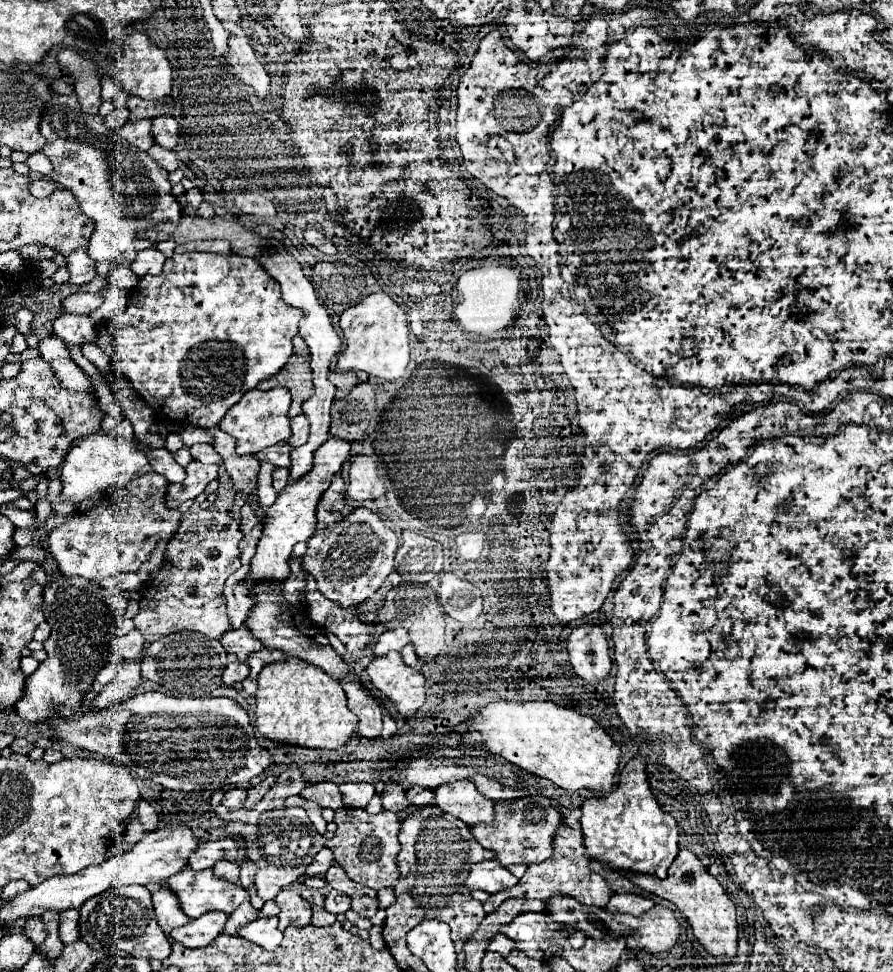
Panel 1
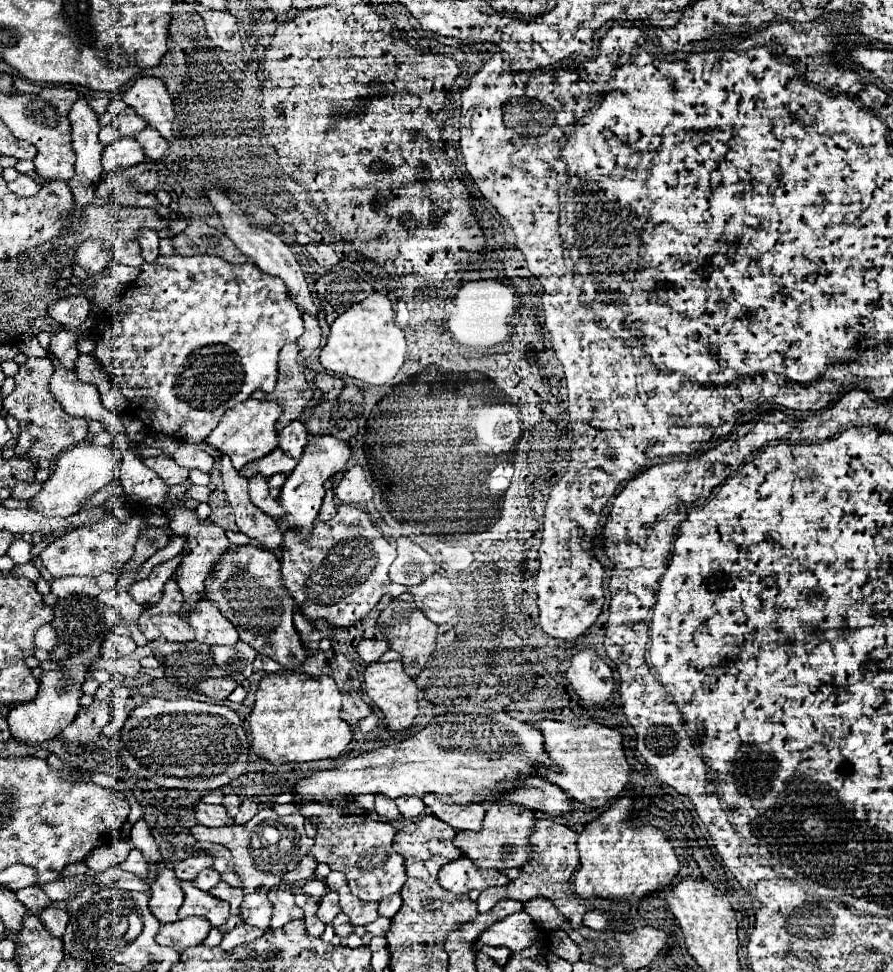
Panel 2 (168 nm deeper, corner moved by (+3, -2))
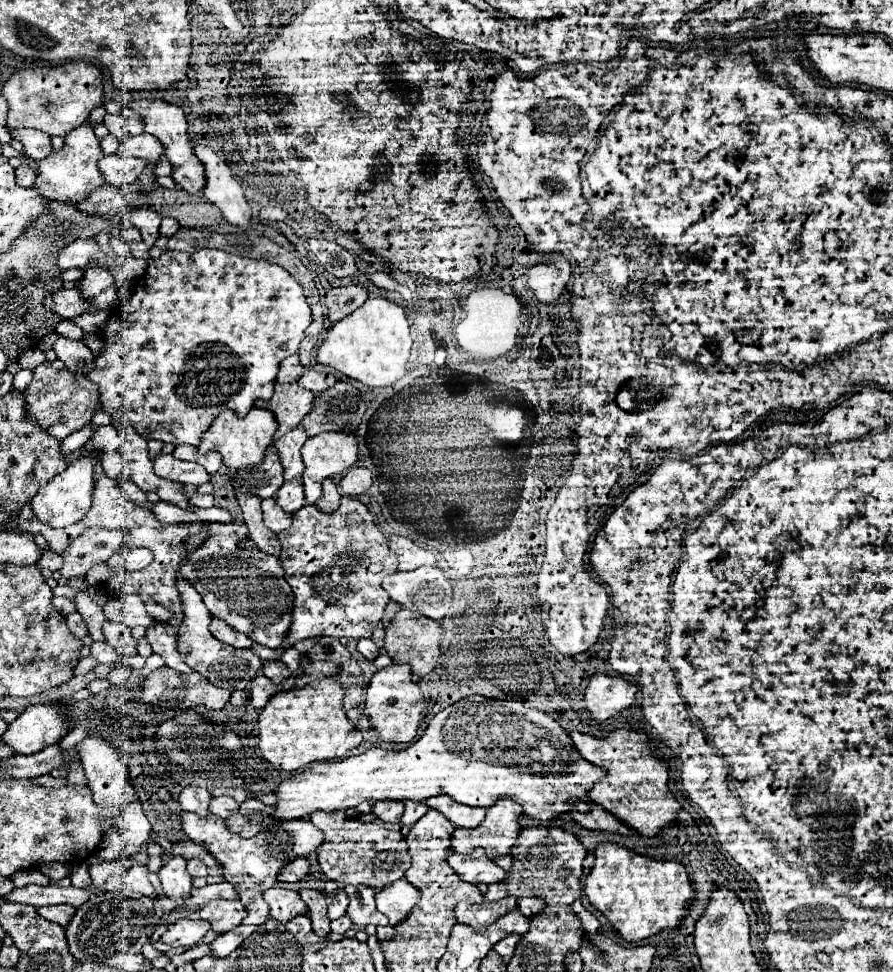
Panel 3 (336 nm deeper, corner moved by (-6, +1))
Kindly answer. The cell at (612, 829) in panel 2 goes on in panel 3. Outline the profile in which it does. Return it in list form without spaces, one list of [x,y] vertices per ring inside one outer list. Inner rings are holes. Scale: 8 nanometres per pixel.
[[[614,842],[598,844],[594,856],[594,866],[584,880],[586,898],[612,922],[624,940],[636,942],[648,938],[662,928],[680,924],[686,916],[684,908],[692,902],[694,890],[686,866],[680,860],[656,860]]]

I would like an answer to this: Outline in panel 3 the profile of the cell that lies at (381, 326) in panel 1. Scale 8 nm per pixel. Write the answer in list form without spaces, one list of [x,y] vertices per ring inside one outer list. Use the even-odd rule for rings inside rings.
[[[368,298],[356,312],[334,324],[318,350],[318,362],[356,378],[366,386],[390,386],[406,374],[410,356],[410,326],[404,308],[388,298]]]

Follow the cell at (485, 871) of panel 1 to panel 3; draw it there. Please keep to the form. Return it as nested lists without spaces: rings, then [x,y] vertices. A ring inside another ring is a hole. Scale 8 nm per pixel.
[[[484,852],[474,854],[452,854],[448,858],[452,870],[466,882],[472,884],[496,884],[506,878],[506,872],[496,866]]]

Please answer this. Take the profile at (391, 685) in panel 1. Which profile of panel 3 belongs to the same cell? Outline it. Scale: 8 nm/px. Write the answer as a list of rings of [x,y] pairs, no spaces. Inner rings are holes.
[[[392,664],[388,668],[378,670],[366,690],[364,700],[364,712],[372,720],[372,728],[378,732],[378,736],[386,742],[412,742],[424,710],[424,696],[420,686],[412,680],[412,672],[408,664]]]

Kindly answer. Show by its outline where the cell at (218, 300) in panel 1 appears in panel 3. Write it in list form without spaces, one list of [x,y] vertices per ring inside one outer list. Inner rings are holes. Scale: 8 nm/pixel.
[[[166,250],[158,258],[148,260],[146,274],[136,280],[132,296],[126,302],[116,304],[110,314],[108,322],[102,330],[102,340],[104,340],[104,352],[96,358],[96,368],[88,374],[88,378],[98,384],[100,388],[100,404],[104,412],[110,412],[118,416],[124,422],[130,422],[134,430],[144,436],[144,438],[154,438],[160,442],[172,442],[172,444],[192,444],[198,446],[204,432],[210,428],[210,424],[216,420],[216,416],[230,408],[238,412],[240,416],[246,416],[250,408],[254,406],[254,400],[264,398],[268,400],[274,394],[274,382],[280,370],[280,362],[296,354],[300,348],[300,342],[304,338],[306,328],[312,324],[312,312],[310,306],[306,304],[306,296],[302,286],[278,264],[266,262],[266,260],[252,260],[252,258],[242,258],[228,254],[224,250],[198,250],[194,254],[184,254],[176,250]]]

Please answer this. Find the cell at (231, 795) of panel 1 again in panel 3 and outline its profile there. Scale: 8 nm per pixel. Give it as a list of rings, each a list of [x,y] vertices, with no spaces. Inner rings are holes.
[[[218,796],[212,800],[212,814],[220,818],[228,818],[238,812],[240,812],[240,804],[232,796]]]

